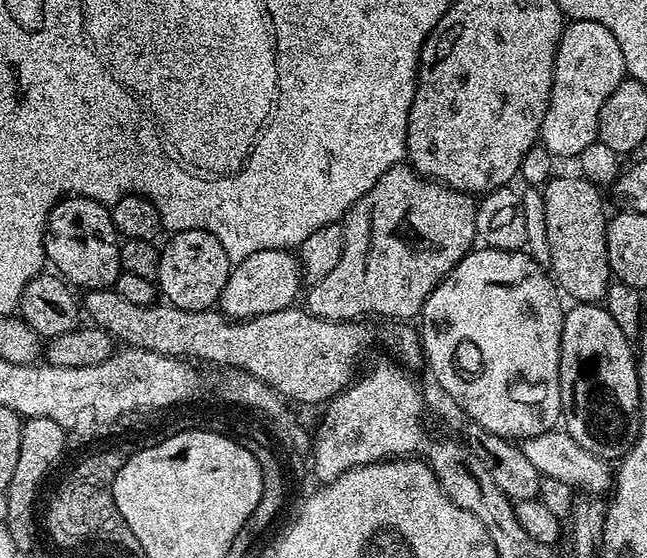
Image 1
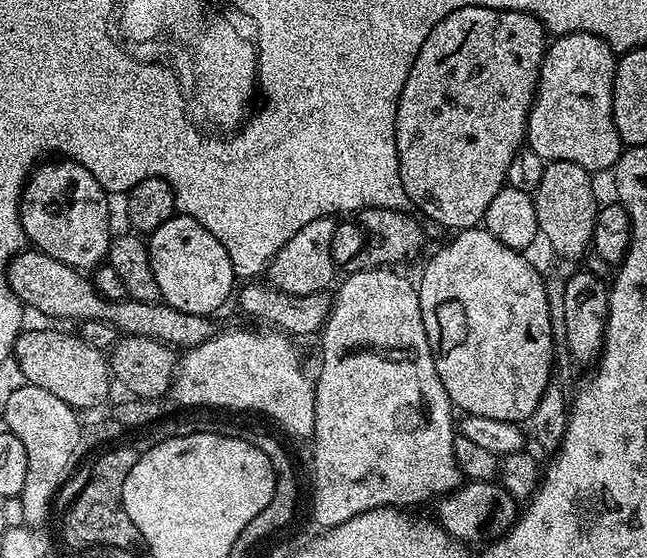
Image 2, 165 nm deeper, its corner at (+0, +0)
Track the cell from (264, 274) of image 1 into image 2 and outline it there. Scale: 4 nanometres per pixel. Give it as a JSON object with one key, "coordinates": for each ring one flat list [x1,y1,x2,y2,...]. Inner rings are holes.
{"coordinates":[[323,216,302,226,302,230,298,230,294,238,290,238,290,242,286,242,286,246,282,246,278,254,274,254,266,269,267,283,279,292,291,296,328,292,337,279,336,260,332,257,332,243,336,240,336,222,333,217],[332,279,334,279,333,284]]}

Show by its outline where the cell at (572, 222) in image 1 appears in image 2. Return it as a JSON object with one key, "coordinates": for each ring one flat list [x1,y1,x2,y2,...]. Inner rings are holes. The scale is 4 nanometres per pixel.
{"coordinates":[[553,160,545,163,542,170,542,182,538,182,534,199,540,236,548,239,548,244,564,260,578,261,589,251,592,243,592,231,596,221,598,203,596,188,592,185,593,173,587,172,574,162]]}

